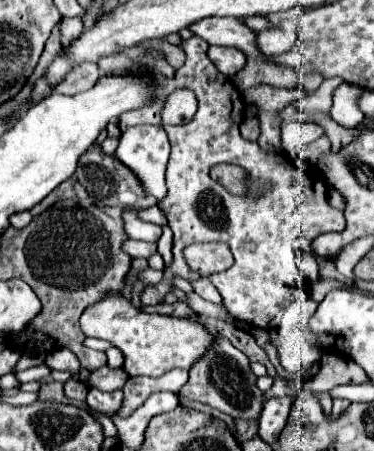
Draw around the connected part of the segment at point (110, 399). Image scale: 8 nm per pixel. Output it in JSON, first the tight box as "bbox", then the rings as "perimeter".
{"bbox":[87,388,123,414],"perimeter":[[[91,388],[89,394],[87,394],[87,402],[89,402],[89,406],[93,406],[93,408],[99,410],[99,412],[109,412],[109,414],[113,414],[113,412],[119,410],[121,400],[123,400],[123,390],[101,392],[101,390]]]}

